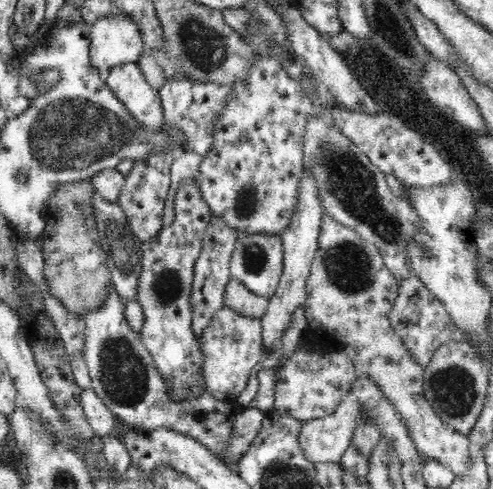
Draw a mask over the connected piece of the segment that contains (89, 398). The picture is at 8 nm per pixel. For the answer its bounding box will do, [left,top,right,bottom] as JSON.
[81,387,118,439]

